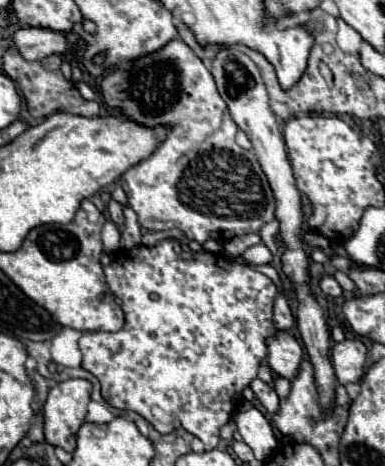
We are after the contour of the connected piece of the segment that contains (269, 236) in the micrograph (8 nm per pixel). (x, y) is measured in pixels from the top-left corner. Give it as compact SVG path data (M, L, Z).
M270 221L270 223L266 223L262 229L260 229L260 239L262 239L262 243L274 253L274 255L278 255L280 257L280 247L276 245L276 241L274 241L274 235L278 233L278 221Z

